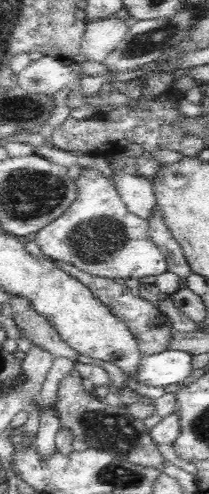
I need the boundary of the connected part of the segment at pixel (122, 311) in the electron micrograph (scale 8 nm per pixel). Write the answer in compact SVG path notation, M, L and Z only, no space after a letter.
M57 262L55 266L65 271L65 273L76 277L80 282L83 282L89 287L94 296L99 301L102 301L115 317L127 325L127 328L131 331L131 334L133 334L138 343L138 348L144 355L151 355L169 350L169 343L171 343L171 338L174 337L175 332L171 326L169 317L166 317L158 307L155 306L154 302L137 296L137 294L131 292L129 287L122 281L105 277L95 277L64 262Z

